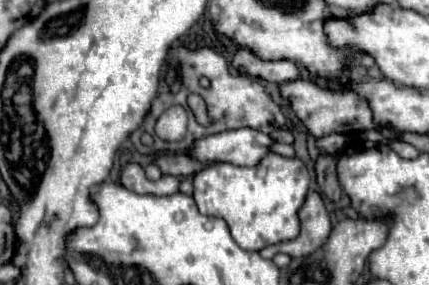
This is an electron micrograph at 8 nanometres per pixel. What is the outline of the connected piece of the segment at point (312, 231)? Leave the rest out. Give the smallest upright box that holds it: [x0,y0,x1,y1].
[261,193,331,259]

